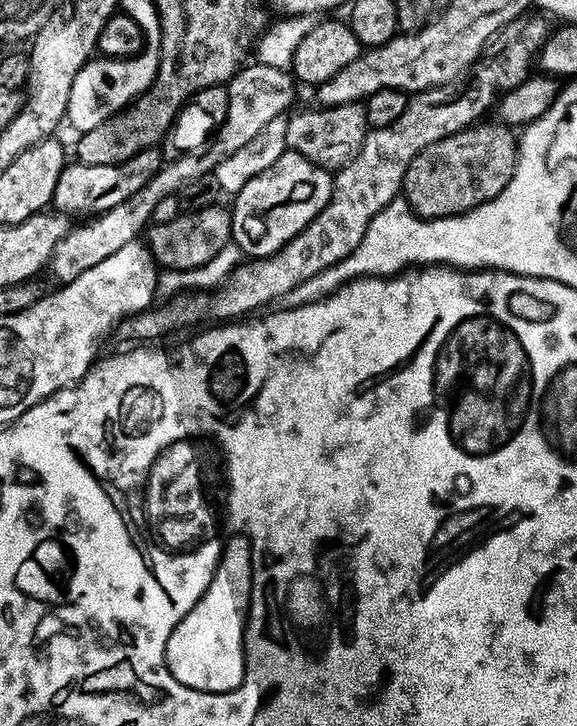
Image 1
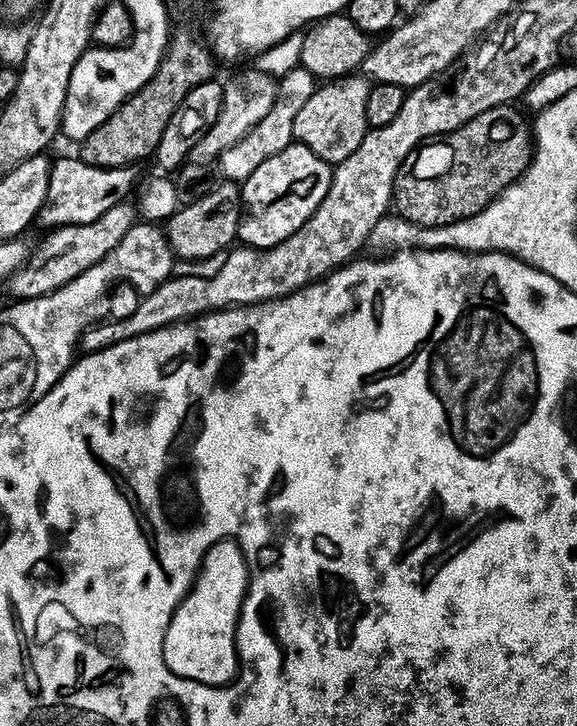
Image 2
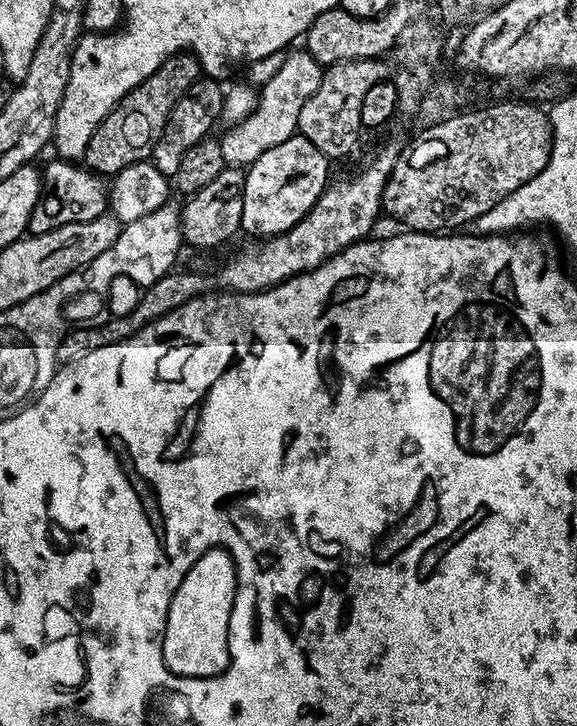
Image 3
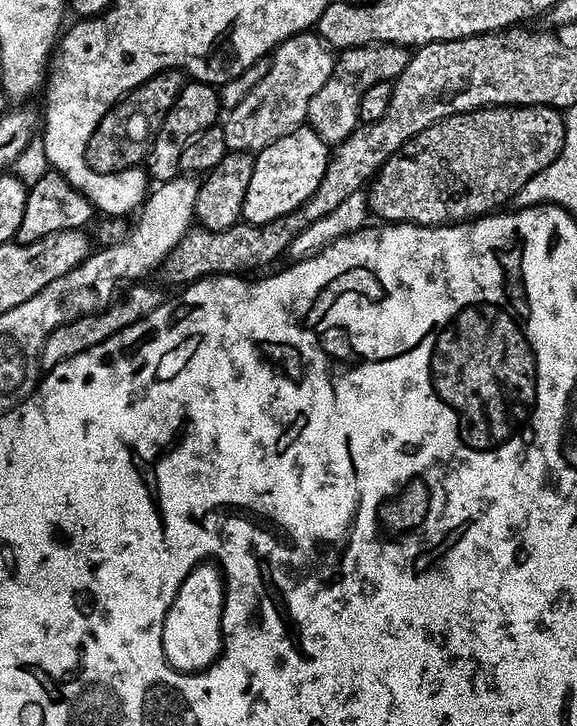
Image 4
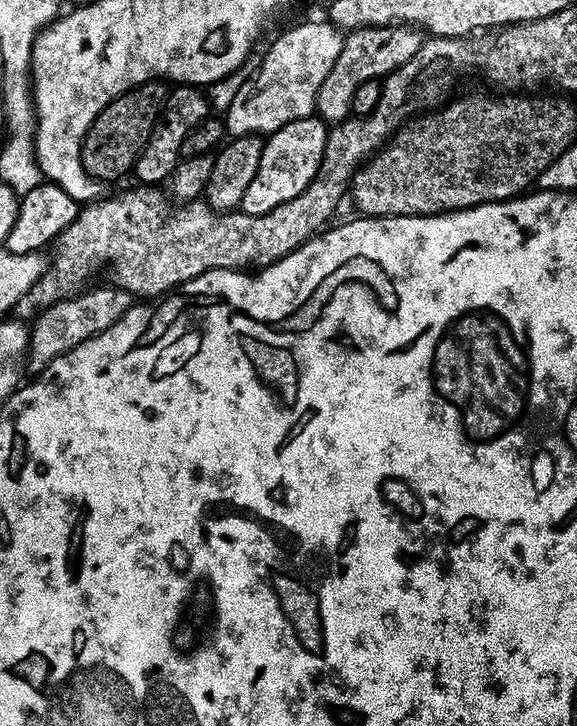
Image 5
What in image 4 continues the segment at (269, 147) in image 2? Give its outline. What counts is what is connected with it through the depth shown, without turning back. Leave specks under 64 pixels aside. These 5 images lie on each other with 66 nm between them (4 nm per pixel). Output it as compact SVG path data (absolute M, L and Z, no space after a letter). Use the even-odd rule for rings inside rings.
M315 31L299 32L289 40L283 40L270 56L272 65L266 78L247 92L223 117L226 146L234 152L261 152L270 142L286 138L293 130L307 121L310 98L322 90L326 78L330 78L334 63L333 49L329 48Z

